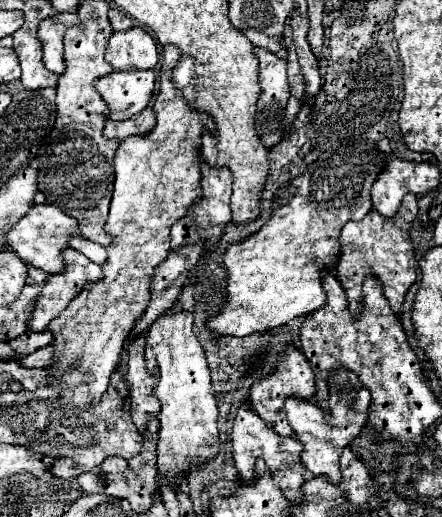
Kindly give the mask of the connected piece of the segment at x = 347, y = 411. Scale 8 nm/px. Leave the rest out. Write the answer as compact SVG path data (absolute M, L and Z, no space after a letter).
M336 370L330 376L330 414L320 410L314 402L288 398L286 400L286 414L288 422L296 432L296 438L304 444L302 464L314 474L324 476L330 482L340 482L340 454L342 448L350 446L352 440L360 434L362 426L368 420L368 408L372 404L370 392L360 384L358 376L348 370Z

